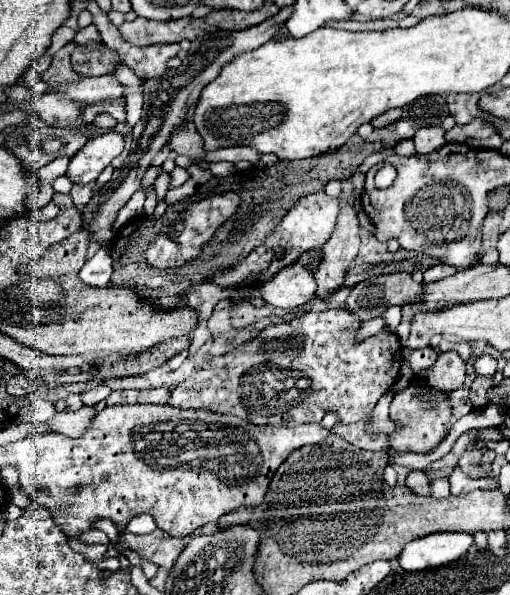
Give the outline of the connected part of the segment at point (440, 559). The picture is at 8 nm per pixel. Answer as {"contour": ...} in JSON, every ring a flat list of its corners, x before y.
{"contour":[[442,531,418,537,404,545,398,553,398,563,406,571,424,571,452,563,466,555,472,545,472,535,462,531]]}

